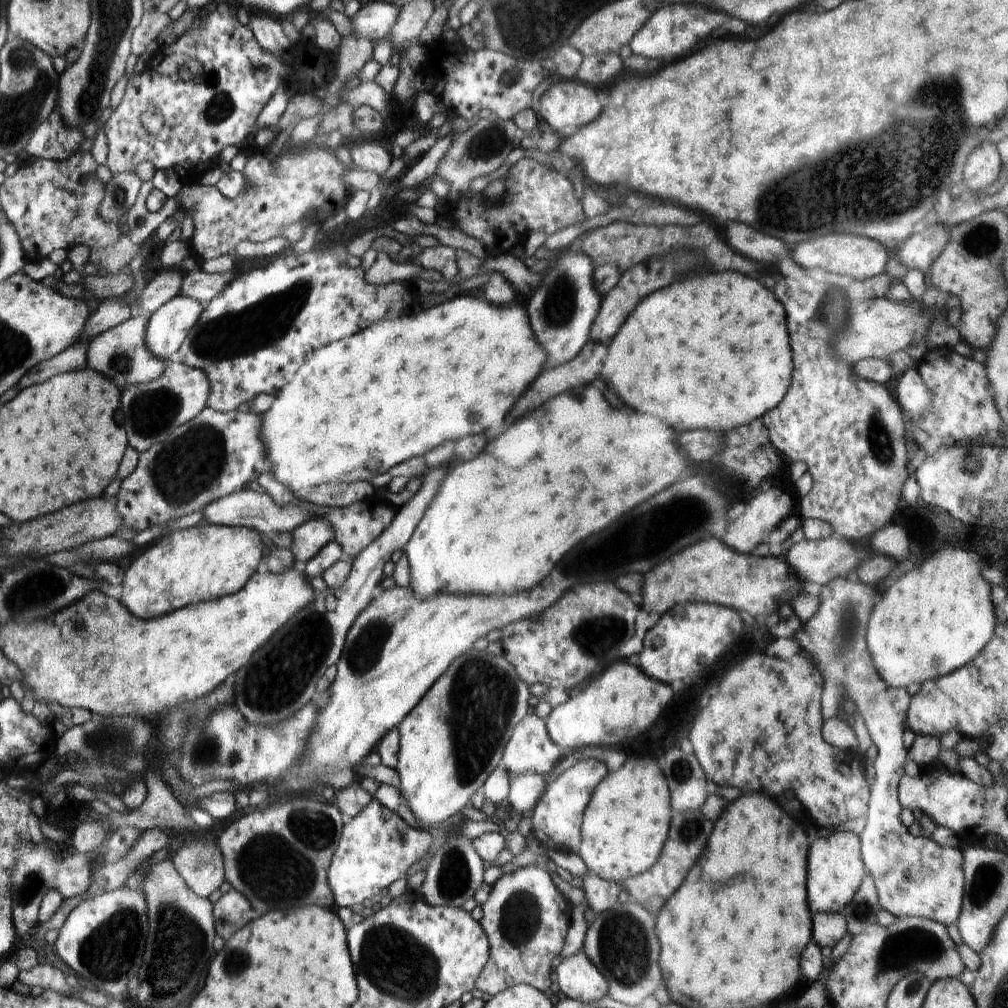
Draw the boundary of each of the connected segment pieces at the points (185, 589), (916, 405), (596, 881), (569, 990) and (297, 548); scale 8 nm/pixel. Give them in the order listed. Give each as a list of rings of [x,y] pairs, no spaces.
[[[206,524],[188,527],[180,531],[164,534],[152,544],[144,554],[140,554],[132,565],[125,570],[122,582],[120,602],[126,602],[138,618],[158,618],[170,614],[190,602],[208,602],[240,590],[246,580],[256,572],[262,559],[262,550],[266,546],[256,530],[244,527],[229,527],[224,525]]]
[[[916,367],[906,370],[898,377],[896,398],[901,410],[911,417],[918,417],[918,414],[930,410],[932,397]]]
[[[588,873],[583,878],[583,891],[586,902],[594,913],[601,913],[615,906],[623,885],[608,882],[598,874]]]
[[[583,950],[563,958],[556,968],[558,988],[565,996],[580,1002],[598,1002],[608,994],[606,979]]]
[[[320,516],[314,519],[308,519],[300,526],[291,530],[292,548],[289,548],[296,558],[296,563],[303,566],[313,556],[316,556],[328,542],[335,540],[334,528],[330,522]]]

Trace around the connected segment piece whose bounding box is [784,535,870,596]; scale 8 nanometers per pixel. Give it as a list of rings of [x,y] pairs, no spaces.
[[[834,535],[824,540],[802,539],[787,550],[784,560],[788,563],[788,568],[792,568],[792,572],[800,578],[806,592],[819,596],[822,586],[826,586],[836,578],[844,578],[850,570],[856,570],[860,562],[869,554],[869,550],[862,552],[855,549],[853,544],[844,544],[838,536]]]

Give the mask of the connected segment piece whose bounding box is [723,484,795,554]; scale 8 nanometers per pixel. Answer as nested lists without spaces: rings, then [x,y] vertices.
[[[766,484],[731,519],[727,525],[723,542],[730,548],[736,548],[738,552],[752,554],[756,550],[756,546],[764,542],[770,542],[770,532],[780,526],[783,520],[790,517],[794,502],[795,499],[792,499],[779,485],[768,486]]]

